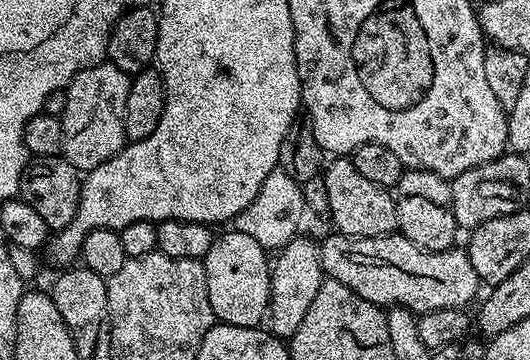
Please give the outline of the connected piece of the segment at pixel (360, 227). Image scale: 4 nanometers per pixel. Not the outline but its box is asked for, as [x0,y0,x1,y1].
[323,158,398,236]

